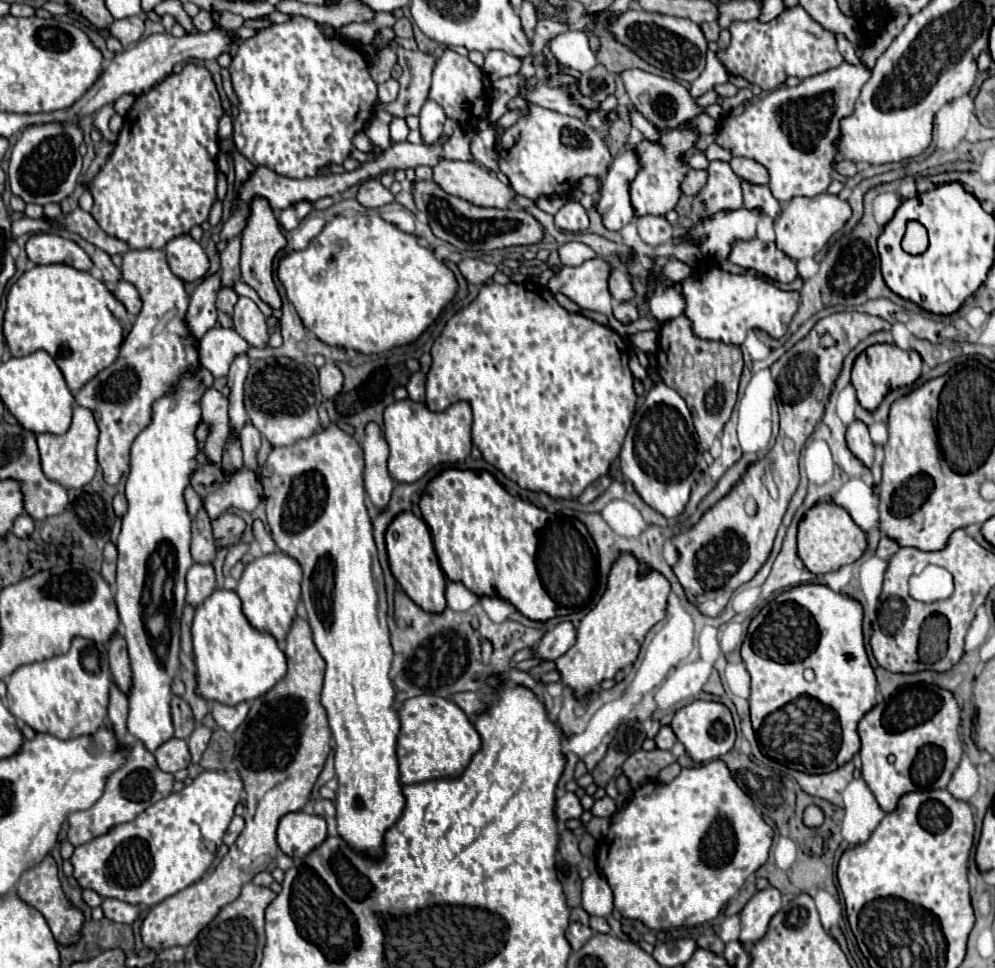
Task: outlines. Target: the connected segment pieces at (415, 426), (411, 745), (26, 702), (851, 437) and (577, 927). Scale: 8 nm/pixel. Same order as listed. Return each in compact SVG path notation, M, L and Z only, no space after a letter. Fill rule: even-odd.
M411 399L395 401L385 409L383 435L391 449L389 473L397 483L415 483L441 463L461 463L471 451L471 407L455 403L443 413L433 413Z
M419 695L407 699L399 711L401 731L397 739L397 757L401 783L423 783L429 779L457 779L481 749L481 735L471 719L451 699L435 695Z
M75 637L71 649L67 653L57 655L39 663L21 665L15 669L7 683L7 707L15 715L15 719L27 723L37 733L49 733L59 739L71 739L79 735L93 735L101 729L107 719L107 705L109 705L109 689L111 689L111 671L105 659L97 657L97 669L87 669L83 665L83 653L89 649L89 641L83 637Z
M853 421L849 427L847 427L847 445L849 445L849 451L859 459L863 461L865 467L871 469L873 465L873 455L875 455L875 445L869 437L869 431L867 431L867 425L861 423L861 421Z
M571 923L567 929L567 941L571 943L571 949L577 951L585 945L585 941L593 935L589 925L581 925L581 923Z

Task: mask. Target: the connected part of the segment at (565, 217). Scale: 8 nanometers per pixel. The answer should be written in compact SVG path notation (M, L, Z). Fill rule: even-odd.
M569 201L555 213L555 225L563 231L583 233L589 227L589 217L587 217L587 211L583 209L581 203Z

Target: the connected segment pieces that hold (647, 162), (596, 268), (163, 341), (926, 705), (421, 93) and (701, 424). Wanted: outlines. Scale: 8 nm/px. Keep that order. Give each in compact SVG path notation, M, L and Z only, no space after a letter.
M673 129L673 131L661 131L661 141L657 145L649 141L641 141L639 145L635 145L641 161L641 171L631 181L631 205L635 209L635 217L665 215L677 205L681 197L679 185L683 181L683 175L687 173L687 165L679 161L679 155L691 149L695 141L697 141L697 135L693 131Z
M591 259L579 267L561 267L561 271L549 279L547 289L553 295L563 293L581 309L611 317L611 295L607 289L609 271L611 263L603 259Z
M131 249L123 255L123 267L121 267L123 279L133 283L141 295L143 301L143 309L137 315L137 321L131 329L131 333L127 335L127 339L121 345L121 353L117 357L117 361L99 371L75 397L75 403L81 403L85 407L89 407L95 415L97 427L99 427L99 445L97 445L97 457L99 457L99 465L103 469L103 477L109 485L115 485L121 475L125 475L129 471L129 447L133 443L133 439L143 431L143 427L149 425L151 419L151 403L155 399L159 399L187 369L197 365L197 349L191 347L191 339L187 339L187 327L185 327L185 311L189 305L189 297L185 293L183 281L177 279L167 263L167 257L161 249Z
M917 683L917 685L905 685L897 693L893 693L887 701L881 705L875 705L861 721L859 721L859 737L861 737L861 775L865 783L869 785L871 793L875 795L877 803L885 813L891 813L897 807L897 801L905 793L913 791L929 791L929 789L945 789L953 771L957 769L957 763L963 755L963 747L957 735L959 727L959 705L951 691L937 689L933 685Z
M397 47L397 55L399 55L399 65L403 67L399 97L389 104L377 100L375 109L389 111L395 117L407 119L409 115L419 115L423 103L427 101L431 71L433 71L435 59L441 53L435 51L433 55L425 55L421 51L405 51L403 47Z
M685 315L665 321L659 327L659 375L663 383L675 389L687 403L699 443L703 449L711 449L713 441L719 437L721 429L731 417L737 401L737 387L743 371L741 349L735 345L725 345L719 341L705 341L691 333L691 323Z

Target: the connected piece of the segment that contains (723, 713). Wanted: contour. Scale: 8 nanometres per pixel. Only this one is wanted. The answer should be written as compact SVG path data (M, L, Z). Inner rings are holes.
M693 701L681 707L673 715L671 729L677 735L677 739L683 743L693 763L707 763L713 759L721 759L725 753L733 749L735 743L735 727L733 727L731 711L717 701Z

